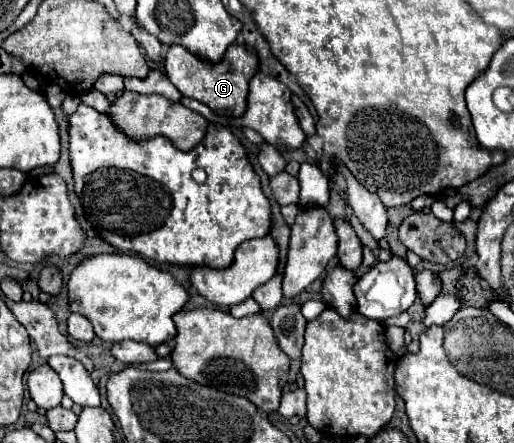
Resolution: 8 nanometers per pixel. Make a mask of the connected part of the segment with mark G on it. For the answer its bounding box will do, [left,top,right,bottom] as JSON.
[164,44,258,118]

